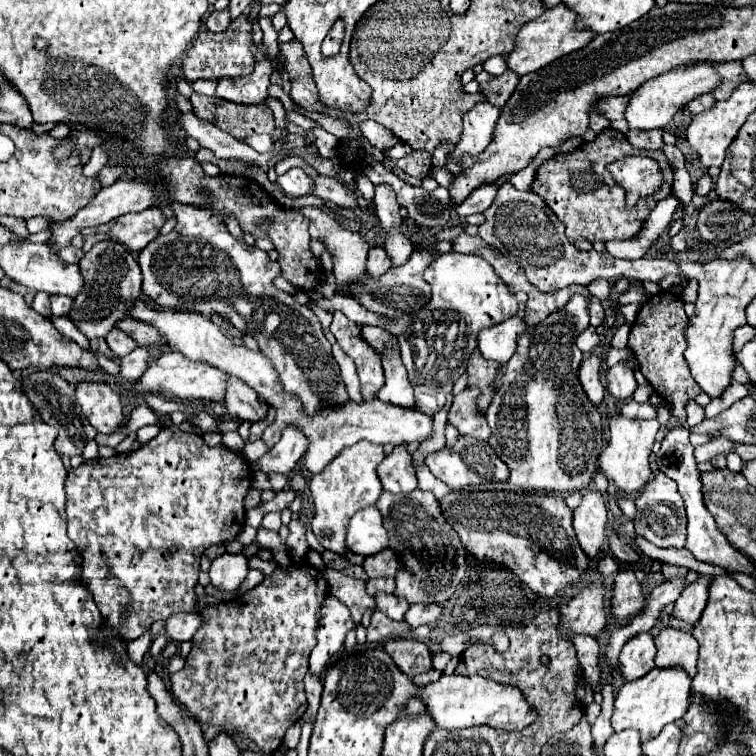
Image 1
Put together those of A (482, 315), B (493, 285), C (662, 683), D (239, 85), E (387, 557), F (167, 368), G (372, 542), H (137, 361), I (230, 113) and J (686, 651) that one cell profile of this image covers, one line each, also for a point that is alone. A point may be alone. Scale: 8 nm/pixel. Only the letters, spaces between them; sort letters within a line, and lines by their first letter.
A B
C
D
E
F
G
H
I
J

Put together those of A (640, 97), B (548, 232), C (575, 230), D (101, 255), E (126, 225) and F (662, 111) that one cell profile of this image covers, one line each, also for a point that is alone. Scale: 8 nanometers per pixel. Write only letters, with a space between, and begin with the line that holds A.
A F
B
C
D
E

